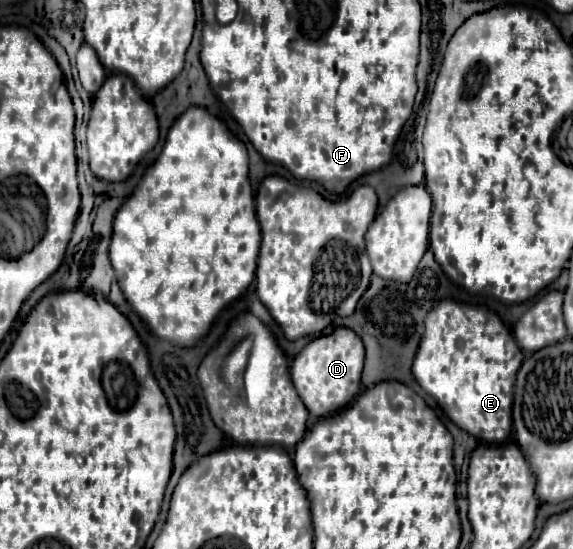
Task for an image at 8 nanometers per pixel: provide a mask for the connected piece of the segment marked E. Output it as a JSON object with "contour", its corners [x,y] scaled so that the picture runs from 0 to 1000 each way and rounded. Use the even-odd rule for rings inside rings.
{"contour":[[[778,543],[743,576],[742,605],[719,663],[719,681],[736,710],[771,740],[792,772],[845,805],[873,809],[887,798],[894,780],[894,707],[911,652],[914,645],[908,630],[866,568]]]}

